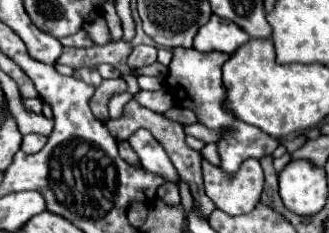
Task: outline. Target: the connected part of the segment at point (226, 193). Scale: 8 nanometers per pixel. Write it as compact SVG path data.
M246 159L236 175L228 175L226 171L222 171L218 167L212 167L208 161L202 161L202 171L204 171L206 195L224 213L228 213L228 215L248 213L260 201L260 193L262 193L262 187L264 187L264 173L262 173L262 167L260 167L258 159Z

